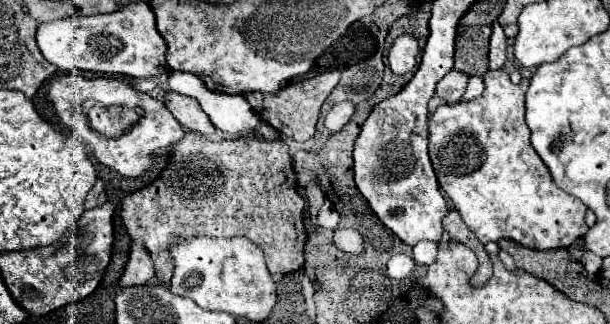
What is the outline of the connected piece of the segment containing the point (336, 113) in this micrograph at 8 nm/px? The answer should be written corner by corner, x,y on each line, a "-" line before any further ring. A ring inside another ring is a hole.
344,100
342,104
334,104
334,106
330,108
330,112
328,112
326,118
324,118
324,124
326,124
328,130
338,132
338,130
342,130
344,124
352,118
352,114
354,114
354,104
348,102
348,100

